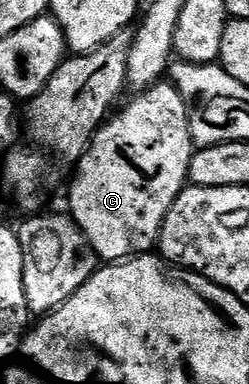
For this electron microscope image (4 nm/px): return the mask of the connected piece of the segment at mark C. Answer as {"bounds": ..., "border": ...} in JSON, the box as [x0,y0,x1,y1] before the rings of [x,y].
{"bounds":[69,80,196,264],"border":[[[159,80],[133,96],[135,98],[118,115],[115,113],[98,127],[89,148],[76,164],[74,183],[70,186],[69,217],[74,219],[88,244],[92,244],[99,259],[106,264],[149,254],[157,247],[164,220],[179,192],[188,185],[190,161],[196,149],[186,101],[173,82]]]}

